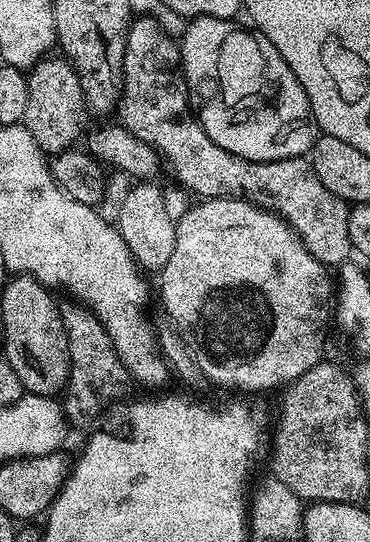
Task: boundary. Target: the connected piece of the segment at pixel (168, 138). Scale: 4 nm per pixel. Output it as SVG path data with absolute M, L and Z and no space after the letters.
M138 16L130 24L122 69L122 99L116 107L121 125L151 146L165 169L167 166L174 173L184 189L199 194L199 199L243 197L285 218L323 266L338 268L351 261L348 203L320 184L320 176L305 157L253 162L213 142L192 109L192 91L182 71L182 47L156 18Z

